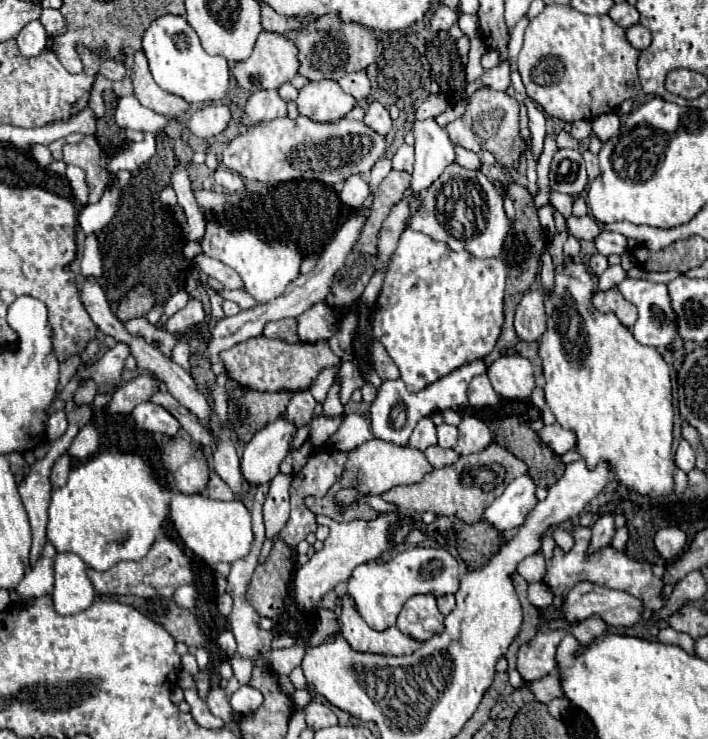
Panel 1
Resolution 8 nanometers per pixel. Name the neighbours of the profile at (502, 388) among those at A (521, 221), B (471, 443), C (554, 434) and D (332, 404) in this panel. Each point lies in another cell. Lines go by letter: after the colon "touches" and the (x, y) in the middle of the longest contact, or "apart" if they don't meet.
A: touches (501, 356)
B: apart
C: apart
D: apart

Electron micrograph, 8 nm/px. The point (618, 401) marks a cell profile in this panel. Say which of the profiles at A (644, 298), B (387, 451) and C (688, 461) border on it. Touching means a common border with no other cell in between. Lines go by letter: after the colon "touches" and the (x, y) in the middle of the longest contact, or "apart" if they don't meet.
A: touches (644, 344)
B: apart
C: touches (673, 461)

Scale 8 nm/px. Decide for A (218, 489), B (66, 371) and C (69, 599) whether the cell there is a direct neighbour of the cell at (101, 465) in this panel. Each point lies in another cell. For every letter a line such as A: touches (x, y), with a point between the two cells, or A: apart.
A: touches (215, 498)
B: apart
C: touches (77, 555)

